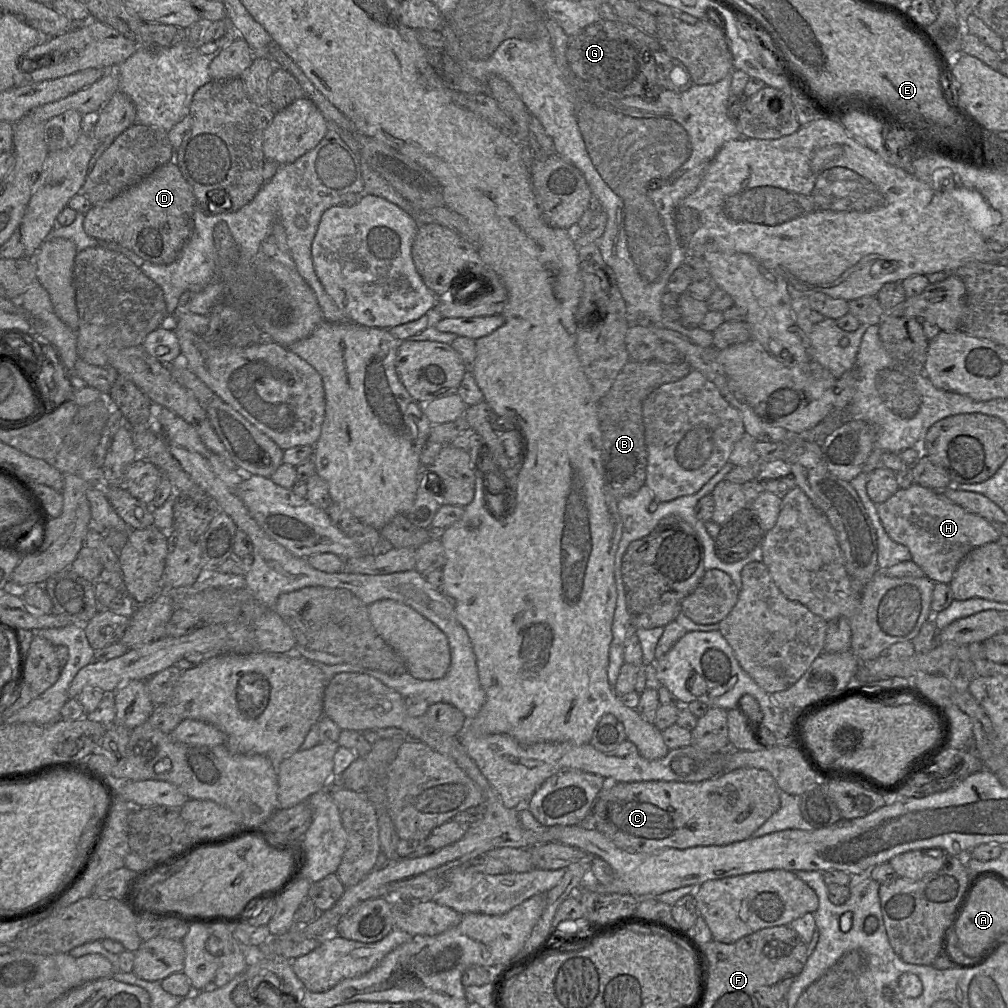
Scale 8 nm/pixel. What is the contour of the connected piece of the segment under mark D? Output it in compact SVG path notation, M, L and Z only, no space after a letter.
M171 161L112 200L93 205L85 214L84 230L93 238L119 243L144 261L167 265L176 261L193 232L195 207L191 185Z

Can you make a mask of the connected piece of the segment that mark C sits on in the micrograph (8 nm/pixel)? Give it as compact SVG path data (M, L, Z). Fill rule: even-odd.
M745 767L699 782L608 782L598 793L590 813L595 820L594 830L618 848L632 853L655 853L666 848L727 845L745 840L752 837L779 806L779 788L772 775L766 770Z

